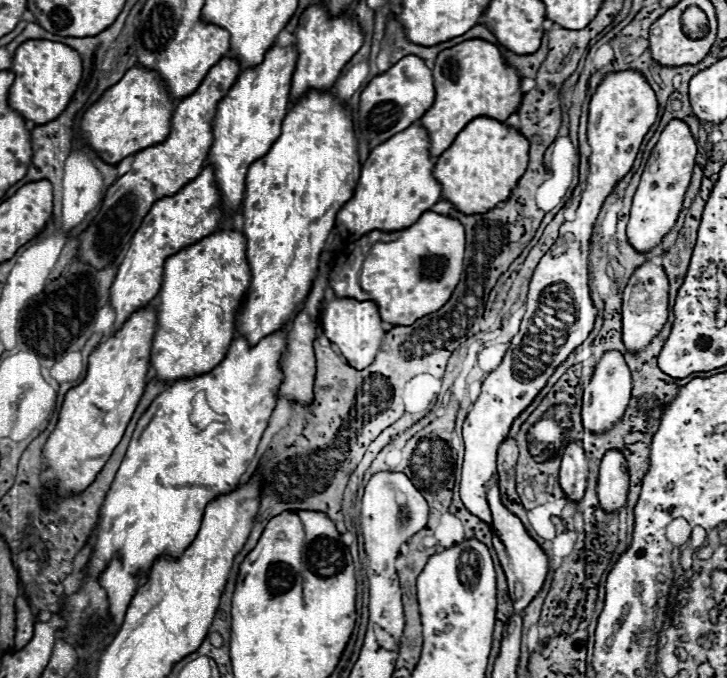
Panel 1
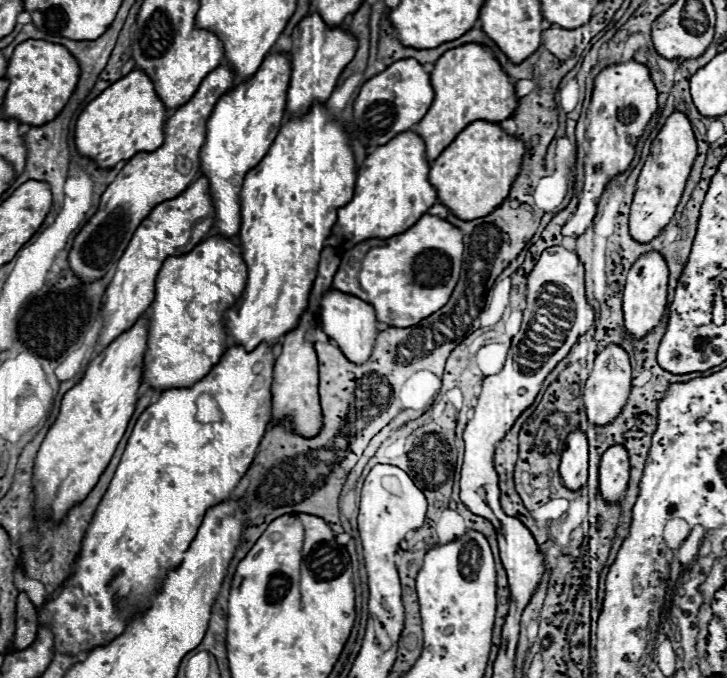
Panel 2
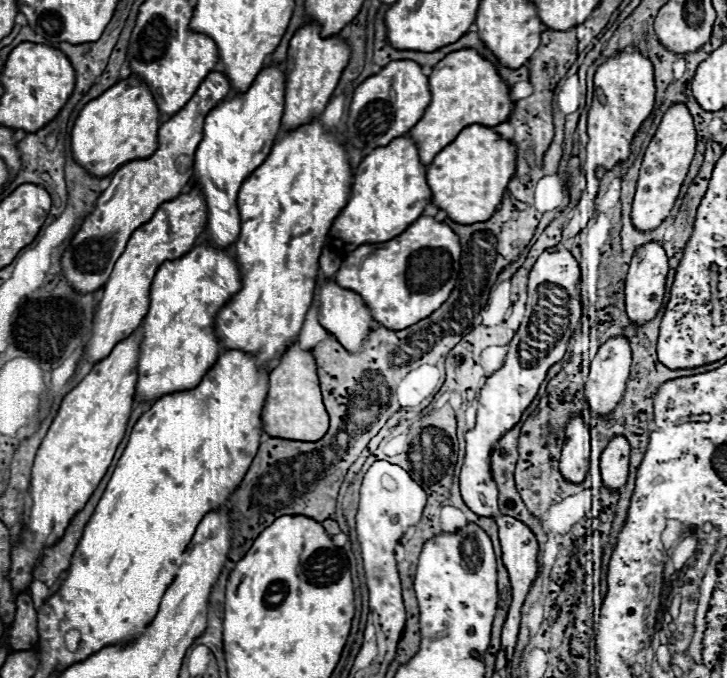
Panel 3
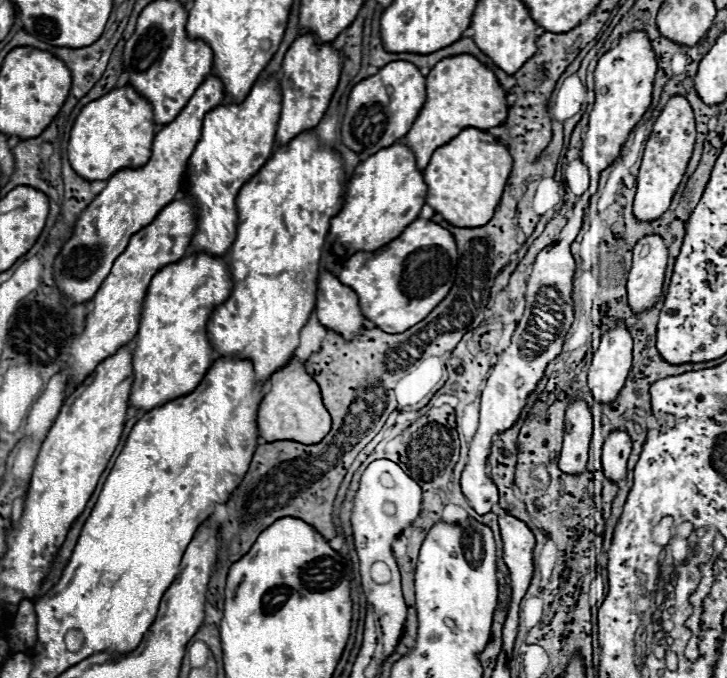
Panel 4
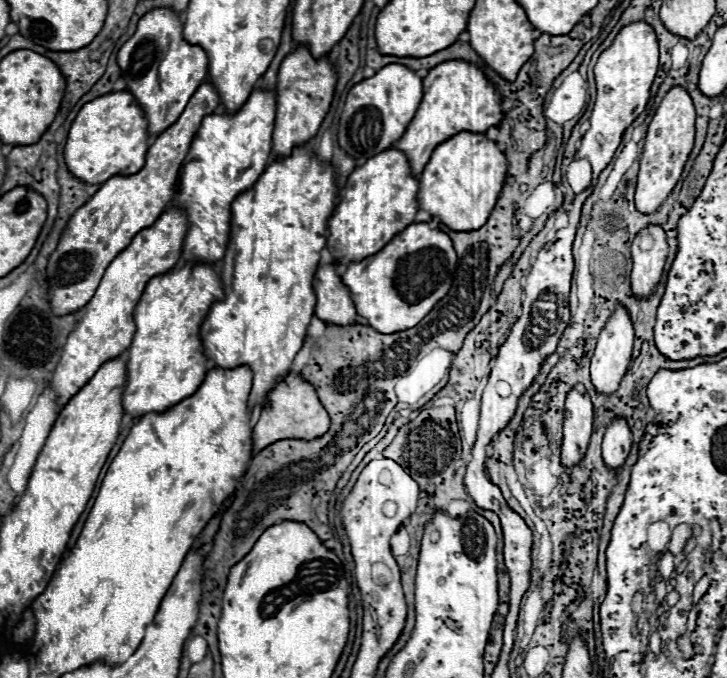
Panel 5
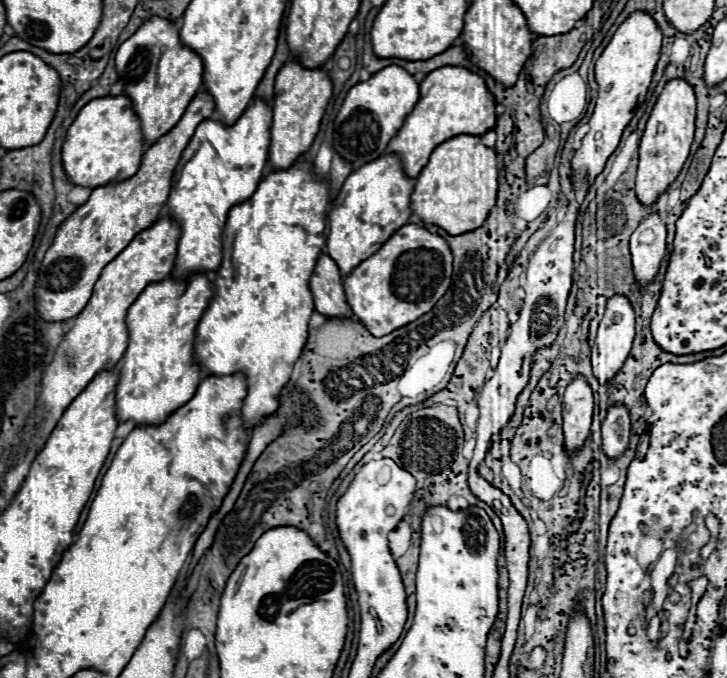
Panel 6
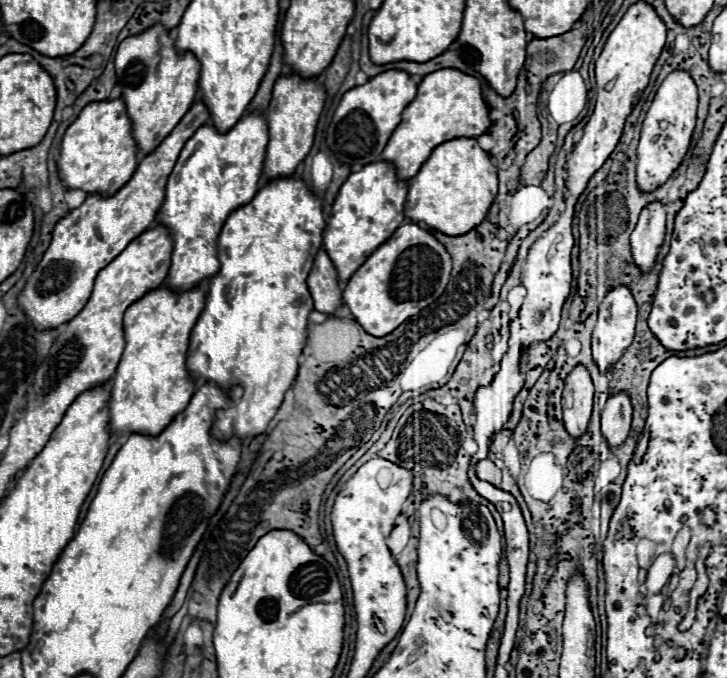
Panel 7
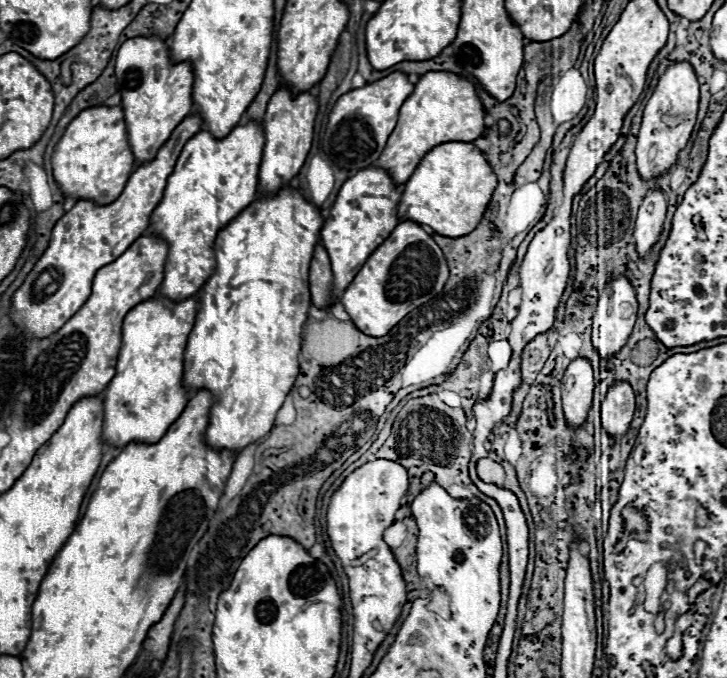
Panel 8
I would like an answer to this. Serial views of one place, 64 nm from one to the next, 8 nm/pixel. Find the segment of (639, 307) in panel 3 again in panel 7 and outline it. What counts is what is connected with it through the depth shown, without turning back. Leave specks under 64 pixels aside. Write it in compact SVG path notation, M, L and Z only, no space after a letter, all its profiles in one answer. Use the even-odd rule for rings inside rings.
M652 202L642 210L640 220L630 236L632 256L636 266L642 272L650 272L652 266L656 264L656 256L660 254L660 248L664 244L664 234L666 234L664 220L666 220L666 214L662 204Z

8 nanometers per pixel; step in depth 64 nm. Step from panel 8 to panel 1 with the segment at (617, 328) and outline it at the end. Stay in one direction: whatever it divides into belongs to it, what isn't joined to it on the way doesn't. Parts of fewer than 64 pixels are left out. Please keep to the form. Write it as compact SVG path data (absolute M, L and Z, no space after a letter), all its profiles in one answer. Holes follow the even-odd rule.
M616 350L606 352L602 356L602 360L598 362L590 384L584 390L584 398L582 398L582 424L584 424L584 430L588 430L592 434L604 434L614 424L618 424L620 418L624 416L626 408L628 408L630 390L632 390L632 378L630 378L630 370L624 362L624 356Z

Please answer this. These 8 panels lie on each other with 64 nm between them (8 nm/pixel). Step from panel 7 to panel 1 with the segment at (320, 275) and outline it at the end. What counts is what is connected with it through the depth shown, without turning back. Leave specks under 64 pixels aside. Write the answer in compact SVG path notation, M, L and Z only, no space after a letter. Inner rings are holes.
M334 298L330 302L324 304L324 312L322 312L322 328L324 328L324 336L338 346L340 354L348 360L348 364L356 370L364 370L366 366L370 366L384 342L386 330L382 326L384 322L380 320L378 314L378 306L374 306L374 302L358 302L358 300L350 300L350 298Z

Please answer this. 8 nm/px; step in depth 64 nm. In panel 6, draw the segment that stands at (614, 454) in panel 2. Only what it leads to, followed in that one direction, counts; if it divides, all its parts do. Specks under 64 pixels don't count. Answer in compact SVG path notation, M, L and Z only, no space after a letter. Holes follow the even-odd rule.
M622 404L608 410L602 424L602 450L608 458L618 458L626 452L630 442L630 416Z

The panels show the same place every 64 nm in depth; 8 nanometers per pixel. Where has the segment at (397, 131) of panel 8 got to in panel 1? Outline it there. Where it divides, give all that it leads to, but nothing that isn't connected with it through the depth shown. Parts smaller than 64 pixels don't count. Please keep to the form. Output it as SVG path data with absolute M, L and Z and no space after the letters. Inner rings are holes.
M474 38L442 50L434 66L436 100L430 110L418 120L430 134L430 154L440 156L454 142L458 132L478 116L490 116L504 122L512 112L518 110L522 102L524 92L520 88L520 82L522 78L518 70L506 64L496 44Z

